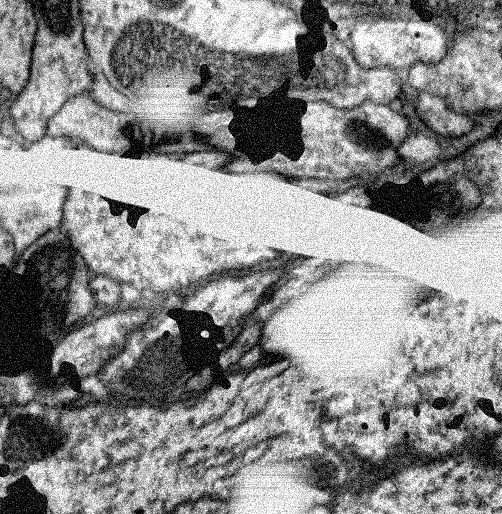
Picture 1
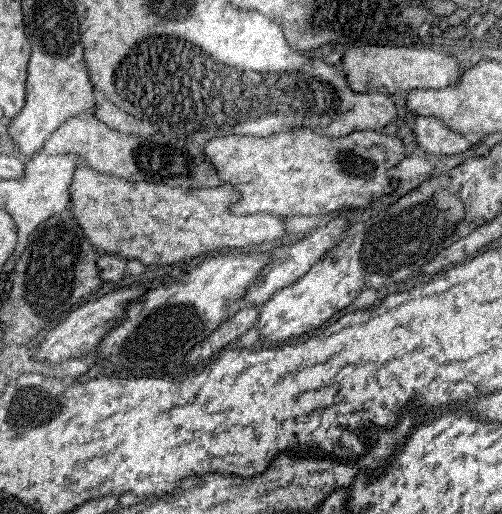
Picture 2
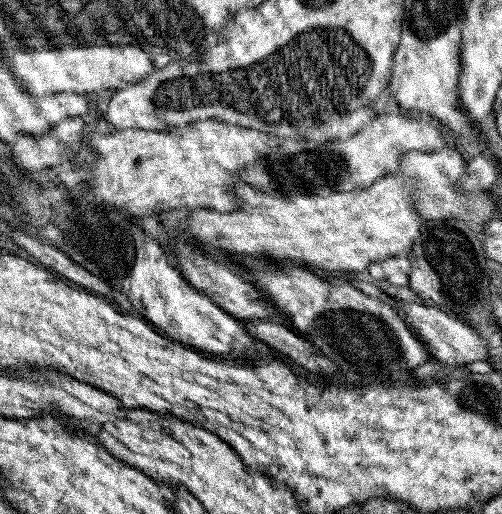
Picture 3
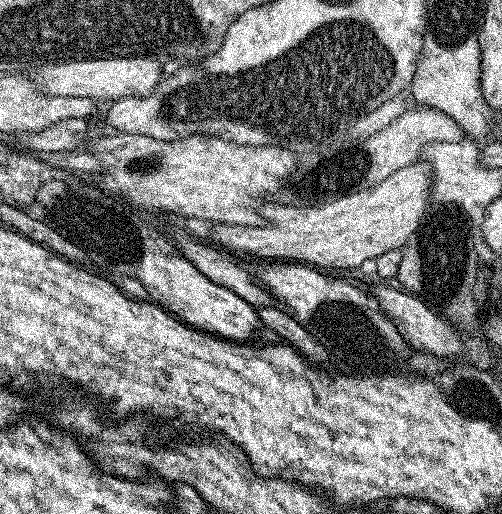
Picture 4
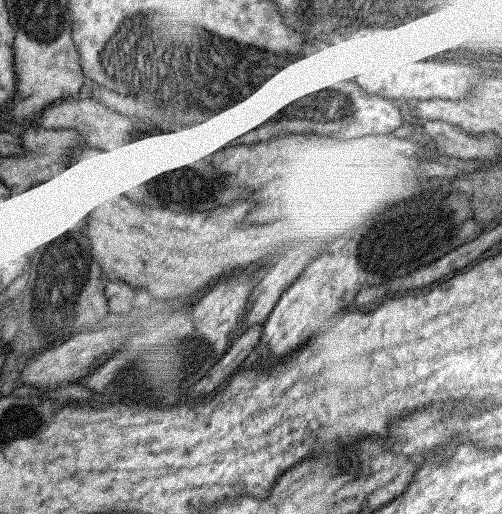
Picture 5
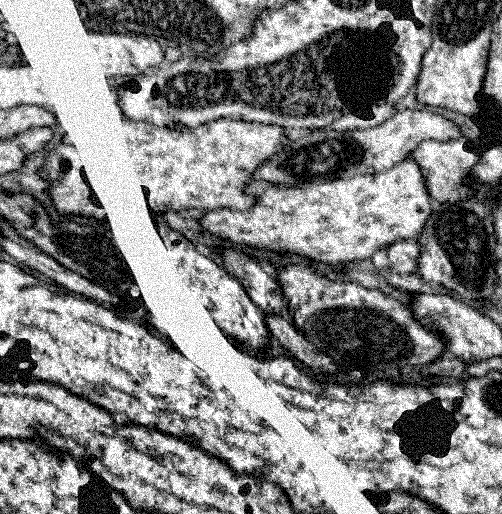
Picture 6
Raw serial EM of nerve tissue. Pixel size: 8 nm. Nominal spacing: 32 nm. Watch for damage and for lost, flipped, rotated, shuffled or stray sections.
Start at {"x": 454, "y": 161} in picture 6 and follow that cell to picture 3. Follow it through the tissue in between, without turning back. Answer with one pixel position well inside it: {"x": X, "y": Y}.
{"x": 437, "y": 180}

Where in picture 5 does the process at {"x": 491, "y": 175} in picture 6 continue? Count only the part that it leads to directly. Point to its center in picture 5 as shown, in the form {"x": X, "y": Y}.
{"x": 2, "y": 144}

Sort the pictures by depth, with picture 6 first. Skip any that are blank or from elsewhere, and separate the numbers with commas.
6, 3, 5, 4, 2, 1

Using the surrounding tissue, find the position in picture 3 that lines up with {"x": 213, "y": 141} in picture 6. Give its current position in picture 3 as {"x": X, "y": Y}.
{"x": 198, "y": 140}

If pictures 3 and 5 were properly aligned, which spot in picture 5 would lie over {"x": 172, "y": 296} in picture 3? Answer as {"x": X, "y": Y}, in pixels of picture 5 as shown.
{"x": 311, "y": 286}

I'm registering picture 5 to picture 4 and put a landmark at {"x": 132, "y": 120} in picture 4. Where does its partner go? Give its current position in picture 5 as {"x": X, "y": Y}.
{"x": 376, "y": 121}

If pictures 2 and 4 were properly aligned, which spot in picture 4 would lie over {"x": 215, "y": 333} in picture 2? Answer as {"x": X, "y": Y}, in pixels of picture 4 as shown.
{"x": 299, "y": 327}

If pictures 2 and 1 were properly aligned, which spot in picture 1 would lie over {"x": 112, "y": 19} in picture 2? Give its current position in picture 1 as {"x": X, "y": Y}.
{"x": 110, "y": 2}

